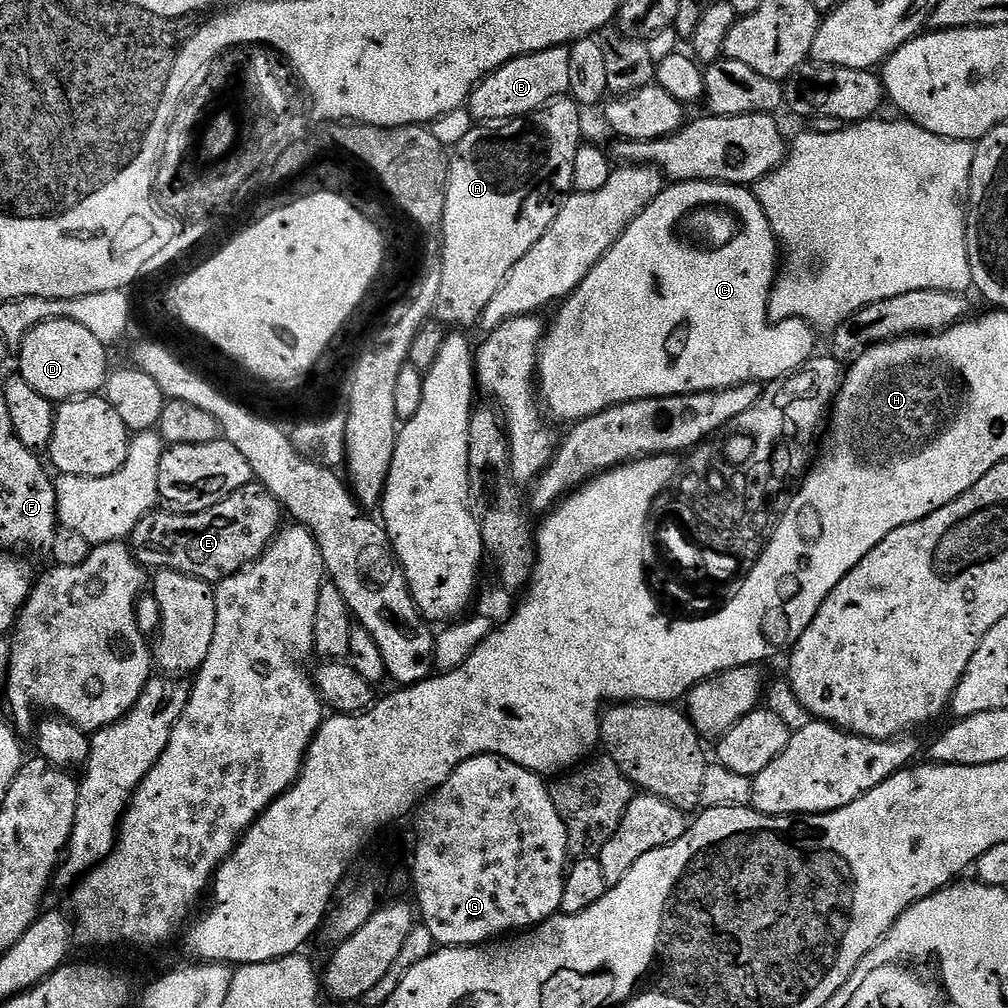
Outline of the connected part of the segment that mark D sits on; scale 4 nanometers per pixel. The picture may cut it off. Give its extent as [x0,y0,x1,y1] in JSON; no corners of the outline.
[18,320,110,402]

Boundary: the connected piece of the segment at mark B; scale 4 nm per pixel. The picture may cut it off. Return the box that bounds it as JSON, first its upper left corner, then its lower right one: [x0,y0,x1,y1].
[466,48,570,122]

